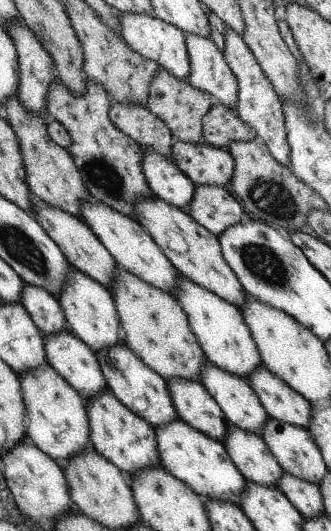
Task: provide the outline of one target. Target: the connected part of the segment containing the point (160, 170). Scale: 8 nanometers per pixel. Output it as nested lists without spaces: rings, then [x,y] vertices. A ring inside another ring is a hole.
[[[152,150],[143,151],[141,168],[146,185],[154,196],[178,209],[187,211],[195,185],[170,158]]]

